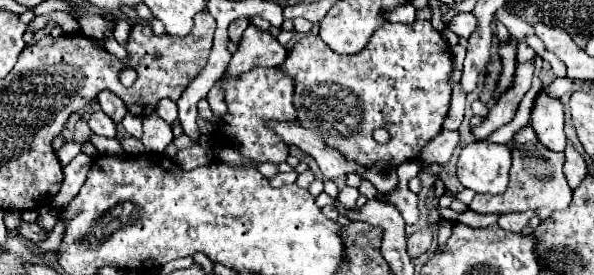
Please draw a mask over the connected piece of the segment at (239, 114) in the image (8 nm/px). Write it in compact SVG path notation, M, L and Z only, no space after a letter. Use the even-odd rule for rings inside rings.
M253 69L249 73L243 73L237 81L225 83L225 101L227 101L227 115L223 117L223 123L227 123L225 133L233 139L235 147L251 157L255 163L271 161L281 163L289 155L289 147L281 141L279 135L269 131L265 127L265 119L277 119L277 121L295 121L295 109L291 103L293 97L293 81L289 75L277 71L277 69Z

